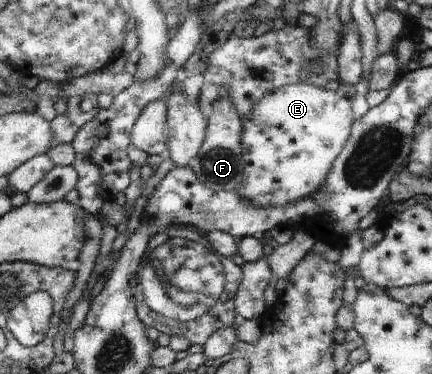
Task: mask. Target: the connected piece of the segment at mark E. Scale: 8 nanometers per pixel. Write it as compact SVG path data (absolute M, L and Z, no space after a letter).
M301 82L270 92L260 102L256 102L252 114L243 124L242 146L244 146L246 178L242 186L237 189L238 194L264 208L288 206L302 198L312 196L326 182L324 178L328 178L332 164L340 157L344 146L351 139L352 128L357 120L352 110L352 101L339 96L336 91L328 91Z

